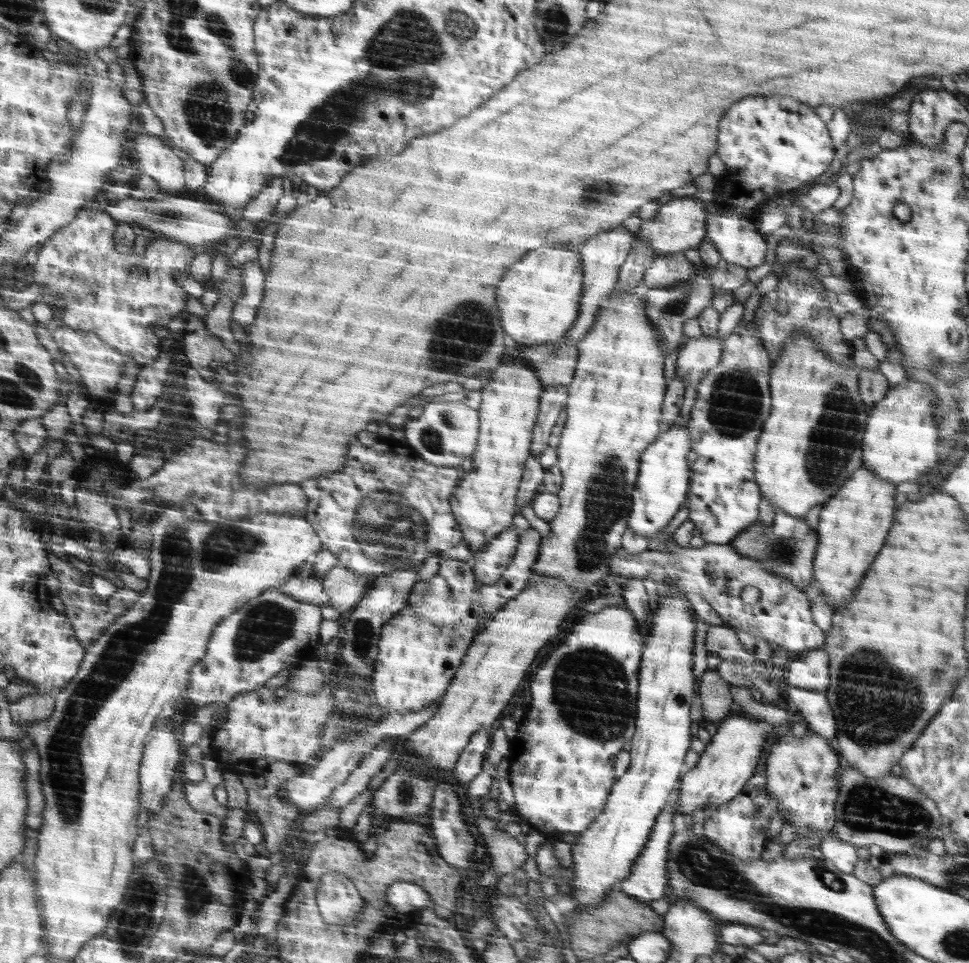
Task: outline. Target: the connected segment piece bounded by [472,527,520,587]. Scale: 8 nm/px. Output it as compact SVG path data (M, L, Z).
M509 527L472 556L474 574L477 574L484 587L498 584L517 552L519 535L520 532L516 527Z

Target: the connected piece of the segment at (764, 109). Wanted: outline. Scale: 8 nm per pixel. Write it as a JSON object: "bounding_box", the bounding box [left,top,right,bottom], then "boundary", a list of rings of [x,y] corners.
{"bounding_box":[705,95,834,269],"boundary":[[[774,95],[768,97],[761,96],[746,98],[746,102],[738,102],[738,104],[734,104],[734,110],[730,110],[730,114],[728,114],[728,112],[726,113],[724,122],[721,122],[721,136],[719,137],[719,142],[721,142],[721,144],[717,150],[716,156],[718,156],[718,158],[729,167],[729,176],[722,176],[717,179],[717,188],[715,189],[717,200],[714,205],[707,206],[708,220],[706,221],[708,223],[708,230],[705,234],[705,238],[708,238],[708,241],[712,241],[712,245],[716,245],[721,260],[725,260],[730,264],[737,264],[746,269],[764,264],[766,250],[768,250],[768,248],[766,248],[766,240],[756,232],[756,227],[752,224],[752,221],[749,218],[755,216],[755,214],[759,214],[759,210],[764,211],[767,208],[770,199],[774,198],[777,194],[788,192],[792,189],[800,189],[802,186],[814,180],[818,180],[818,177],[826,172],[826,168],[830,166],[830,162],[832,162],[832,158],[834,158],[834,148],[832,148],[833,140],[830,140],[826,128],[827,126],[824,124],[824,120],[817,115],[817,111],[814,107],[806,106],[806,103],[800,102],[797,98],[791,96]]]}

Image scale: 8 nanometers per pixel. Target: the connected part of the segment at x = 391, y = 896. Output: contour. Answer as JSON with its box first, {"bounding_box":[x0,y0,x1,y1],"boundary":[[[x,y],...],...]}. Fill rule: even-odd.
{"bounding_box":[386,880,433,914],"boundary":[[[400,880],[386,891],[388,903],[392,903],[397,914],[420,910],[425,906],[433,906],[429,894],[417,884],[408,880]]]}

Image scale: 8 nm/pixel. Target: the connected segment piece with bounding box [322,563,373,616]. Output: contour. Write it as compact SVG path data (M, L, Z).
M336 563L325 574L322 586L330 596L330 606L345 616L360 602L372 581L367 575L357 575Z

